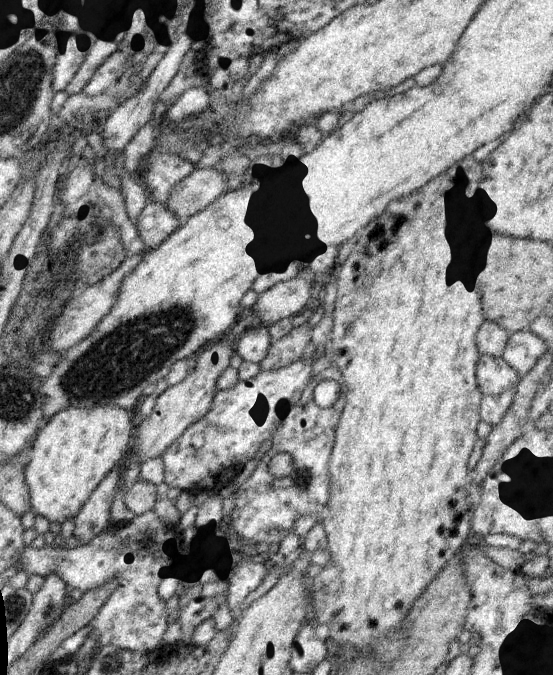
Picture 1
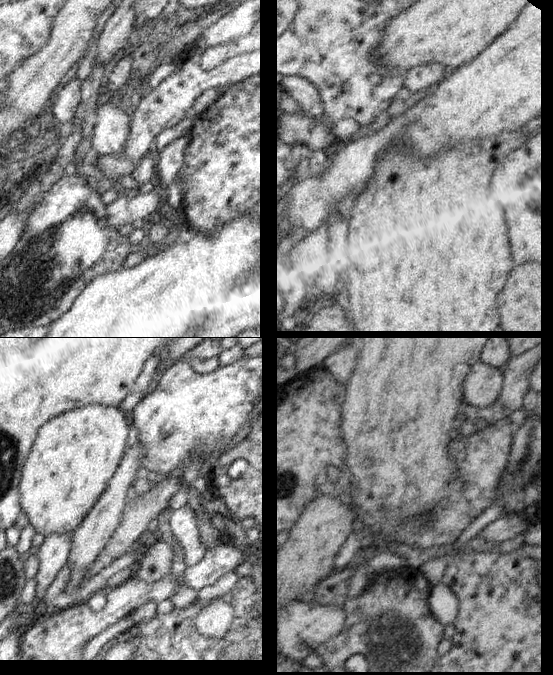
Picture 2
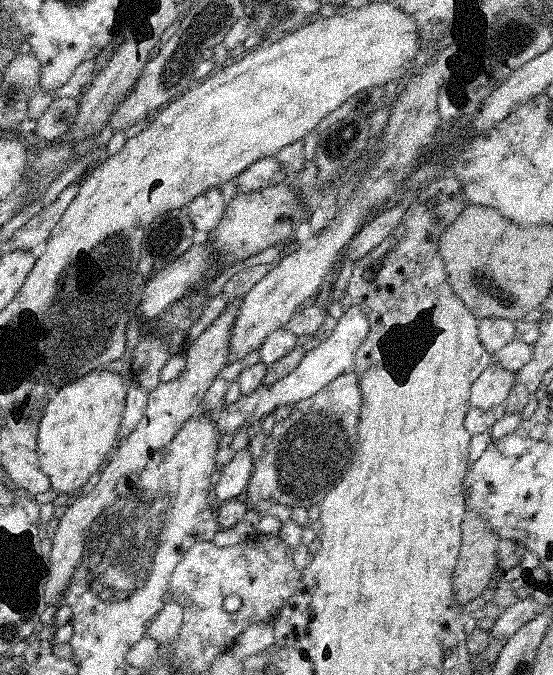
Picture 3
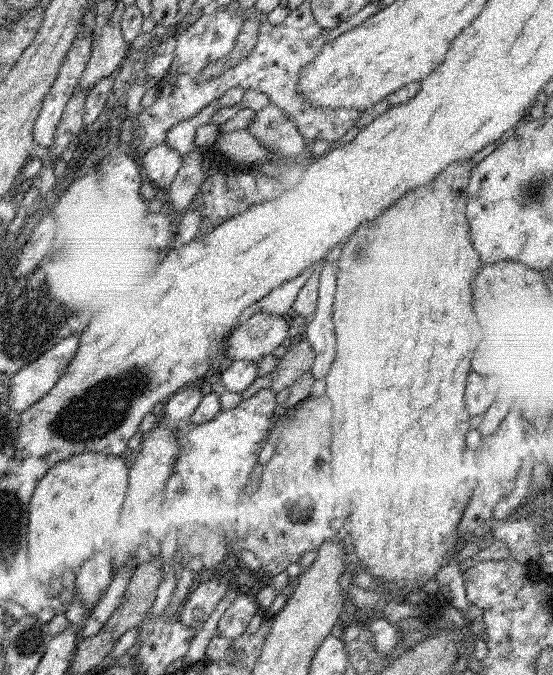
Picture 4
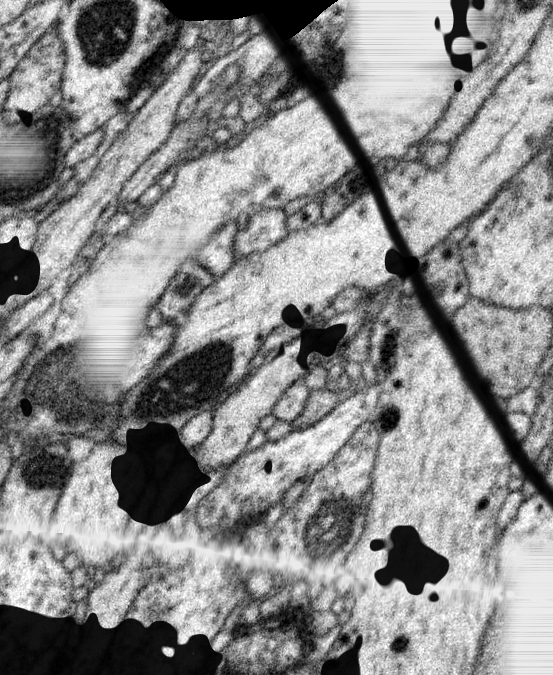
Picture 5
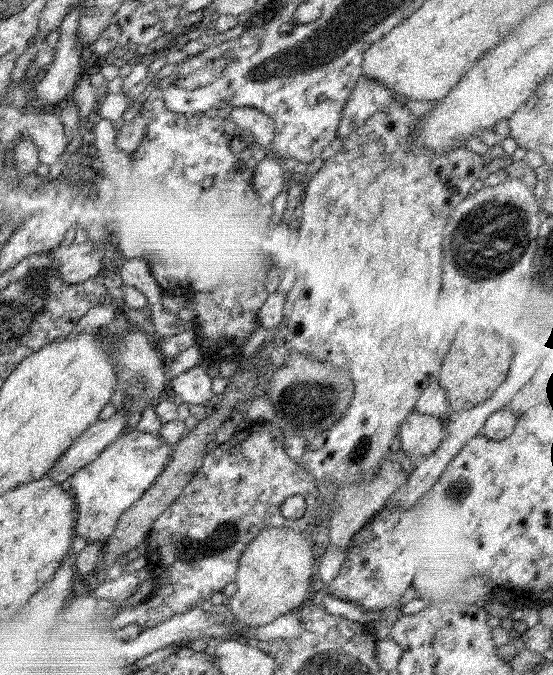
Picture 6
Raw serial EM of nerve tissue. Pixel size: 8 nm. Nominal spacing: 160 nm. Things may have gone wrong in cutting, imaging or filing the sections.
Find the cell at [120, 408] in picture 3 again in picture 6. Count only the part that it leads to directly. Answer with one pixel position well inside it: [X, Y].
[13, 548]

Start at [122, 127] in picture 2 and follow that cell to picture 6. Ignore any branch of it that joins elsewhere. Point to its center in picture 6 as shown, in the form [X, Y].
[7, 124]

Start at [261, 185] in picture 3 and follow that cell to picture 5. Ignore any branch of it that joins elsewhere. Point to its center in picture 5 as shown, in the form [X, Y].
[266, 228]

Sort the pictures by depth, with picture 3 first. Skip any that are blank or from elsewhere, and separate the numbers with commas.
3, 5, 1, 4, 2, 6

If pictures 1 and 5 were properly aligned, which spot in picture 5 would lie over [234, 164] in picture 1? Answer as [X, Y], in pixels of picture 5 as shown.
[264, 216]

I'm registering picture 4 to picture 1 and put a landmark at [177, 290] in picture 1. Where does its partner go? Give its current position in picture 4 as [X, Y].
[166, 324]

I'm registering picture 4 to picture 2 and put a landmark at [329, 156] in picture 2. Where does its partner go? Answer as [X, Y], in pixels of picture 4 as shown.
[311, 175]

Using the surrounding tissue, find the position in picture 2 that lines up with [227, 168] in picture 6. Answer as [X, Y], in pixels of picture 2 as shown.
[282, 125]

